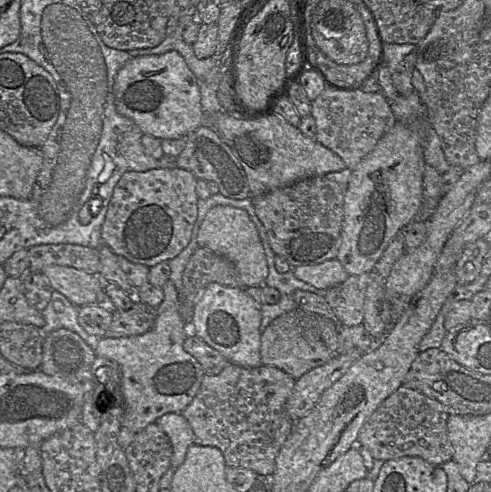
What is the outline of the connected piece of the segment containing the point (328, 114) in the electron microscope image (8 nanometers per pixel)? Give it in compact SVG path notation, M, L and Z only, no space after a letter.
M333 85L311 101L310 115L316 122L315 139L339 155L350 170L355 169L398 121L392 112L391 102L381 92L367 93L362 88L345 90Z

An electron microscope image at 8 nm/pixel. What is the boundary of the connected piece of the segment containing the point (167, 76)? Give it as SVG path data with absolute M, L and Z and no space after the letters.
M176 50L131 58L119 71L114 98L117 111L155 138L185 138L205 123L199 81Z

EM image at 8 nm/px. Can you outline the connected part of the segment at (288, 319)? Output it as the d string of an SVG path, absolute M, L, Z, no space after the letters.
M297 308L274 319L261 334L261 363L279 368L298 380L310 370L322 366L337 354L331 351L320 338L317 328L299 325L302 315L308 314Z

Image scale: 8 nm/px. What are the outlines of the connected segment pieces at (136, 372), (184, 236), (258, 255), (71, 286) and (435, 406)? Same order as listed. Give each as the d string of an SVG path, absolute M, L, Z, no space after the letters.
M173 282L163 286L164 299L157 308L153 327L144 334L101 338L95 341L97 357L116 362L123 372L124 413L122 427L139 433L168 413L182 413L198 394L205 372L201 364L184 349L188 326L178 311L179 292Z
M156 168L122 175L101 229L102 244L118 257L149 268L170 261L189 244L198 215L198 179L181 168Z
M217 205L206 214L197 234L198 247L208 248L214 253L230 260L242 282L244 288L265 285L269 273L264 245L259 231L245 209Z
M60 265L47 266L41 273L47 277L54 291L63 294L76 307L99 306L114 311L99 275Z
M402 385L368 418L359 432L357 445L366 448L378 461L415 456L430 464L442 466L453 457L447 434L448 417L449 414L437 400Z

